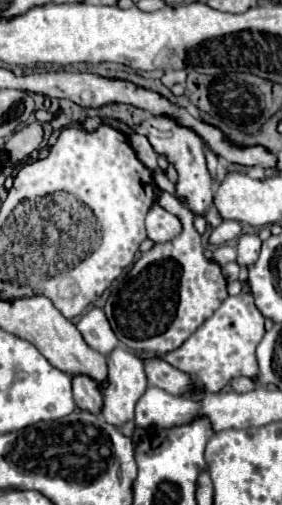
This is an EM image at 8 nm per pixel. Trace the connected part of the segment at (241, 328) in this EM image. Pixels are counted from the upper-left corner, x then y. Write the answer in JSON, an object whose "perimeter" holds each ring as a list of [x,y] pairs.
{"perimeter":[[[239,293],[235,297],[227,297],[215,313],[191,335],[183,341],[175,351],[163,353],[161,357],[173,365],[175,369],[191,375],[201,381],[209,393],[221,391],[235,377],[253,377],[257,373],[255,347],[265,335],[265,317],[257,311],[251,293]]]}

